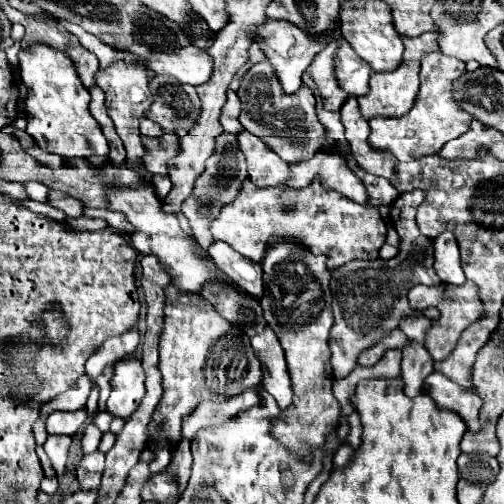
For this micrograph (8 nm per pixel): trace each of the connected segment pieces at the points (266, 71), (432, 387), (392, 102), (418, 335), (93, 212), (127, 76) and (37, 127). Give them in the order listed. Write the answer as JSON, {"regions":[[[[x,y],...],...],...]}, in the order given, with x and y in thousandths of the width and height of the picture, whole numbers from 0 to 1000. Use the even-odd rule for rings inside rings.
{"regions":[[[[530,119],[506,127],[478,159],[478,175],[470,183],[470,190],[482,202],[482,218],[474,230],[474,242],[482,246],[486,258],[494,258],[498,266],[514,270],[534,294],[542,294],[546,306],[554,306],[565,321],[581,325],[593,321],[601,313],[617,313],[625,310],[633,298],[657,298],[665,306],[673,306],[677,313],[685,313],[685,306],[673,298],[673,286],[665,286],[665,278],[657,278],[649,270],[649,262],[641,258],[641,246],[629,234],[629,218],[625,218],[625,190],[621,183],[601,167],[593,175],[593,183],[569,190],[558,171],[550,151],[542,147],[542,135]],[[534,234],[550,234],[538,246]]],[[[859,738],[855,746],[847,746],[843,762],[851,762],[851,778],[855,778],[851,786],[863,794],[871,810],[907,817],[923,833],[935,857],[950,857],[954,849],[950,813],[958,806],[958,794],[946,786],[946,778],[907,766],[903,758],[895,758],[887,746],[871,738]]],[[[839,67],[839,71],[827,71],[827,75],[796,75],[800,87],[804,87],[804,103],[800,103],[800,127],[784,139],[784,143],[740,143],[736,147],[736,183],[728,190],[716,190],[708,194],[712,198],[712,214],[716,214],[716,226],[736,238],[744,230],[800,230],[815,206],[823,202],[823,190],[827,190],[827,179],[831,179],[831,123],[835,123],[835,111],[847,107],[847,103],[859,103],[859,99],[871,99],[871,87],[867,87],[867,67]]],[[[808,627],[808,635],[800,635],[800,643],[792,647],[808,671],[823,675],[823,679],[843,679],[843,659],[855,647],[855,635],[847,635],[843,627]]],[[[173,413],[169,425],[173,429],[185,429],[185,433],[208,433],[208,437],[216,437],[218,450],[246,460],[246,464],[260,462],[268,456],[266,448],[238,421],[226,421],[216,415]]],[[[232,119],[224,127],[216,127],[212,135],[196,135],[188,143],[188,167],[208,183],[208,206],[212,206],[212,222],[220,230],[220,238],[228,242],[228,254],[248,286],[248,298],[252,298],[252,329],[256,333],[272,333],[272,313],[284,310],[288,294],[280,286],[280,274],[276,274],[276,234],[288,230],[292,214],[300,210],[304,202],[304,190],[292,175],[292,163],[296,163],[296,143],[272,123],[248,123],[248,119]]],[[[65,87],[38,103],[38,147],[54,171],[54,262],[69,274],[77,294],[117,306],[129,317],[141,310],[212,306],[216,286],[177,226],[177,179],[157,159],[149,127],[129,103],[97,95],[89,87]]]]}

